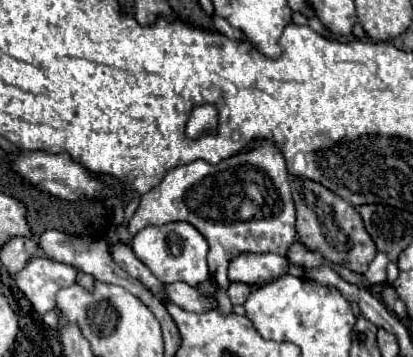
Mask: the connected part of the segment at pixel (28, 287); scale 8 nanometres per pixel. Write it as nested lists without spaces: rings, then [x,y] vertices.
[[[34,257],[22,271],[16,273],[18,289],[28,297],[38,315],[54,309],[54,297],[60,289],[76,281],[78,271],[70,265],[48,257]]]

